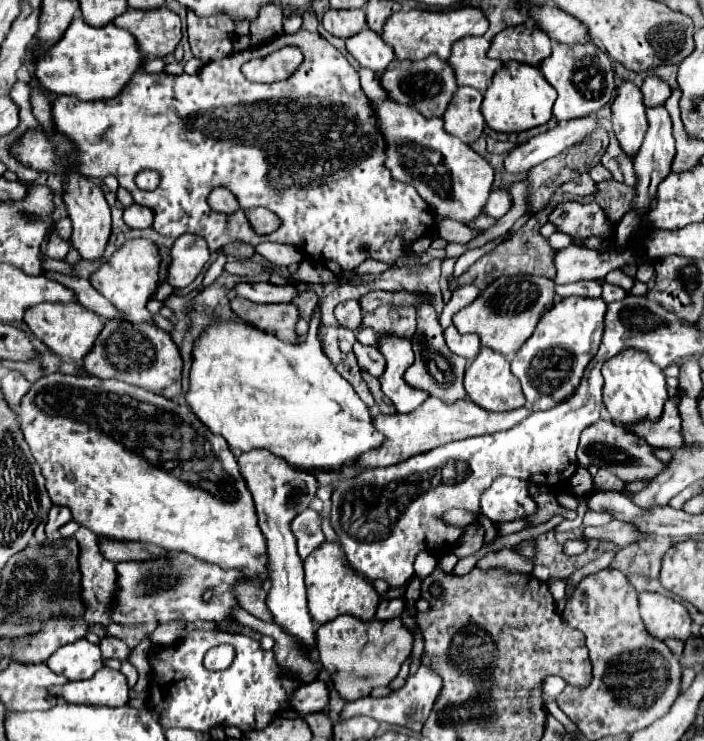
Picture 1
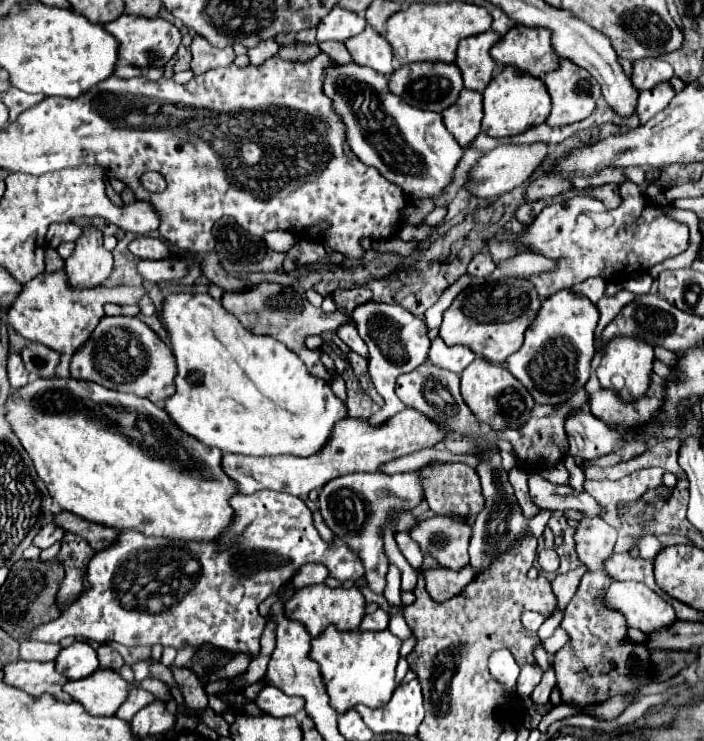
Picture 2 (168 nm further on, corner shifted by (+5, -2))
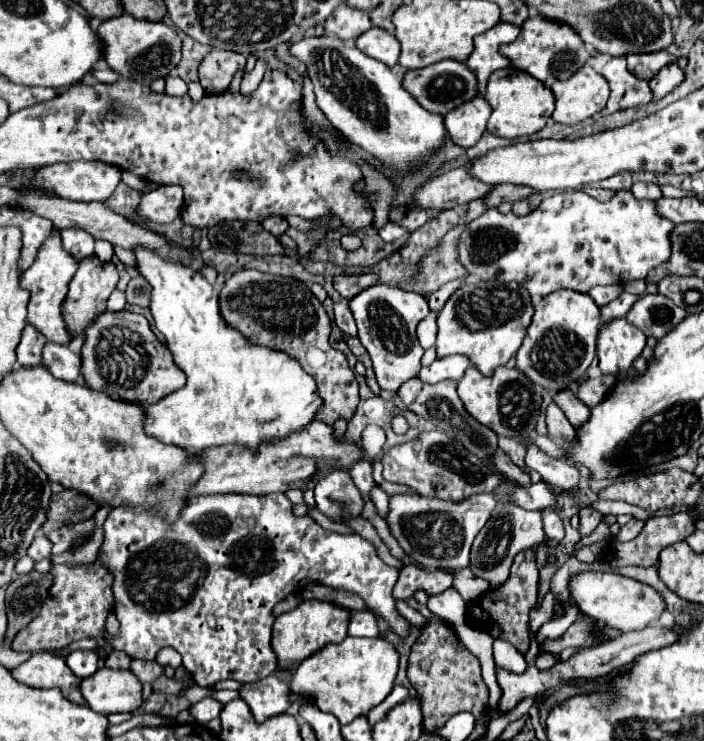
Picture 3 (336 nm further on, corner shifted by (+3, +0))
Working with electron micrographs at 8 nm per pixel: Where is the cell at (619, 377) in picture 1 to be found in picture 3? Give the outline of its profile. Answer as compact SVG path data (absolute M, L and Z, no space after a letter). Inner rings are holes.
M615 318L599 328L597 356L603 374L621 376L631 370L633 360L645 348L645 334L627 322L627 318Z

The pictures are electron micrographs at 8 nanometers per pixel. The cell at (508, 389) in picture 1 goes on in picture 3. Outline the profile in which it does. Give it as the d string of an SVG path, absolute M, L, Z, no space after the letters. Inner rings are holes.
M469 366L457 384L457 392L465 410L499 436L521 440L527 438L537 426L537 418L541 414L539 408L543 402L541 388L517 368L499 366L493 376L483 376L479 370L475 370L475 366Z

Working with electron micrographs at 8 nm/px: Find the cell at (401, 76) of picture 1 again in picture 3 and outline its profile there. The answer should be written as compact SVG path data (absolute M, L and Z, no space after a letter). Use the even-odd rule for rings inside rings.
M441 60L439 64L431 64L427 68L419 68L419 70L409 70L405 74L403 86L407 92L411 92L411 96L429 112L441 114L445 116L447 112L451 112L453 108L457 108L459 104L471 100L477 96L477 80L475 74L467 68L467 64L457 62L457 60Z

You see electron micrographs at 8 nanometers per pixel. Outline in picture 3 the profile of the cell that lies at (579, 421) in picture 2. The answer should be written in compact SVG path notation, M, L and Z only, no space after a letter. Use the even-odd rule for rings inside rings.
M565 388L565 392L555 392L553 394L553 402L565 412L567 420L577 428L579 424L583 424L589 416L591 416L591 410L573 394L573 390Z

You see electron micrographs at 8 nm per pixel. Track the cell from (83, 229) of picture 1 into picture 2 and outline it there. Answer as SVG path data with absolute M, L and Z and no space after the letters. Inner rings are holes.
M83 226L83 234L75 240L71 258L65 260L65 272L73 288L95 288L109 276L113 256L103 248L103 232L95 226Z

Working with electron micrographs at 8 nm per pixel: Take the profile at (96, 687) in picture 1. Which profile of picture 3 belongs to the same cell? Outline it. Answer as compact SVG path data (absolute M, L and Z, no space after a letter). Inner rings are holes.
M99 668L81 682L81 694L89 708L99 714L135 712L143 704L141 682L129 670Z

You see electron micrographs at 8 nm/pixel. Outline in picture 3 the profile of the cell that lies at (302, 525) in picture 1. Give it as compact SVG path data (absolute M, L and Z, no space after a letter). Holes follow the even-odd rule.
M224 493L191 496L189 504L183 506L183 512L179 514L179 520L175 520L175 522L163 520L163 516L159 516L159 512L139 512L139 514L135 514L133 508L115 508L115 510L111 510L111 514L105 520L103 528L105 528L105 540L103 540L103 546L99 548L99 558L103 560L103 564L107 564L111 568L111 572L115 576L115 582L113 582L113 594L115 594L115 600L117 600L115 614L119 618L119 622L121 622L121 634L117 638L111 638L109 634L105 634L103 638L115 650L123 650L125 654L129 654L131 658L137 658L137 660L155 660L155 656L157 656L157 652L161 648L171 646L181 654L183 666L187 668L187 672L193 676L193 680L199 686L213 686L219 680L237 680L237 682L243 682L243 684L251 684L251 682L259 682L259 680L271 676L277 670L277 658L275 658L273 648L271 648L271 628L273 628L273 622L275 622L273 608L285 596L289 596L291 592L295 592L295 590L299 590L299 588L303 588L303 586L307 586L311 582L323 584L323 586L329 586L329 588L335 588L335 590L345 590L345 592L351 592L351 594L357 594L359 598L365 600L367 610L373 612L375 616L383 618L397 636L401 636L401 638L409 636L411 624L399 614L399 610L395 606L395 598L393 598L393 586L395 586L395 580L399 576L399 570L387 566L377 556L377 548L369 540L361 538L359 534L327 532L307 516L295 518L291 514L291 502L287 500L285 494L255 496Z

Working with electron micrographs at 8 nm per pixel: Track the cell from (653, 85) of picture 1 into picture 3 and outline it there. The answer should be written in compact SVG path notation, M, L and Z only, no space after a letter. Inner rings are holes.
M667 50L663 52L653 52L653 54L647 54L647 56L627 56L627 68L633 76L641 78L641 80L651 80L665 64L671 64L675 62L677 56L669 54Z

